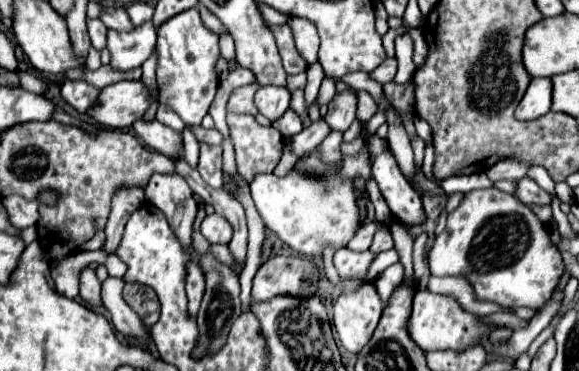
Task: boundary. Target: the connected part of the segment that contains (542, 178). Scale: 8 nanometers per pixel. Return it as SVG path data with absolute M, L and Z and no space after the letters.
M531 167L531 171L529 171L529 177L533 179L533 181L537 181L547 193L551 193L553 197L555 197L555 191L553 191L553 187L555 187L555 183L551 181L551 177L547 175L547 171L543 169L543 167Z

